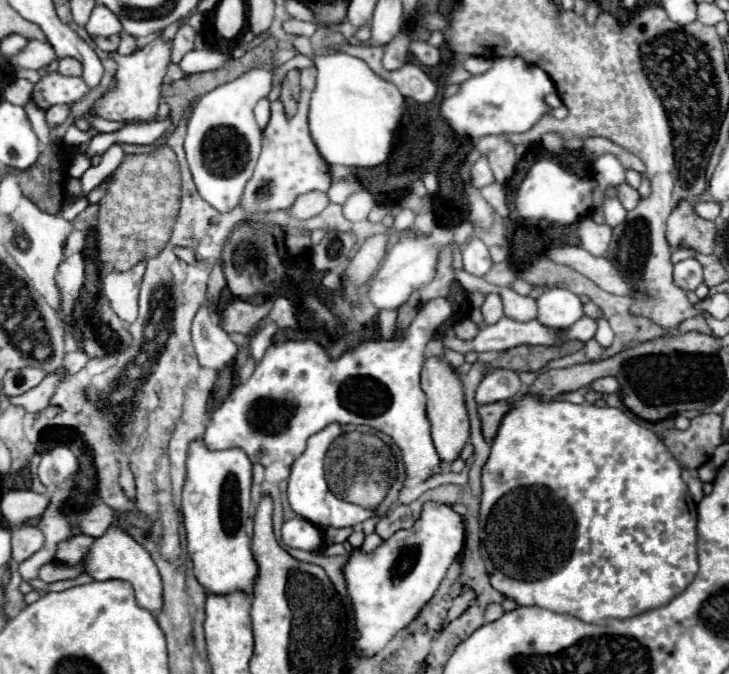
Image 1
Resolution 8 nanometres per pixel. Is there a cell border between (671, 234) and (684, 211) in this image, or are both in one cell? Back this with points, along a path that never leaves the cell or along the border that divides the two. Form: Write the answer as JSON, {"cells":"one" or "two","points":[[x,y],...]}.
{"cells":"one","points":[[676,222]]}

